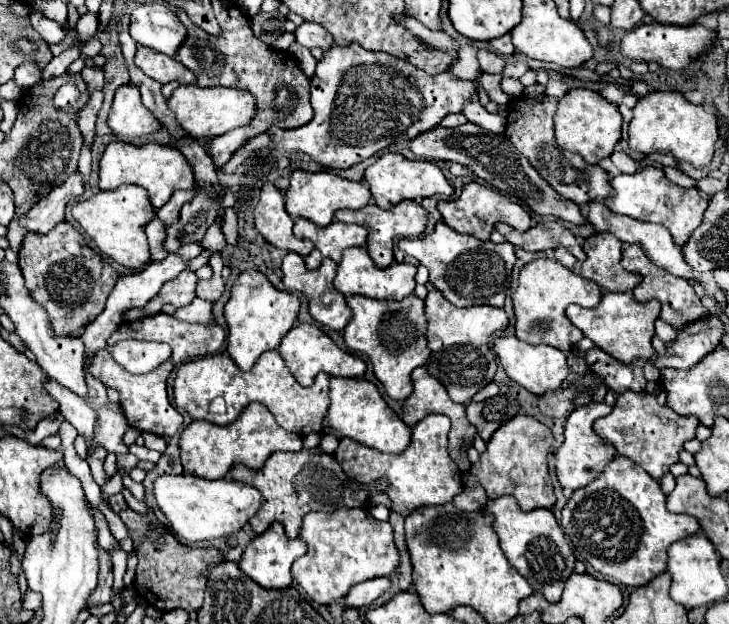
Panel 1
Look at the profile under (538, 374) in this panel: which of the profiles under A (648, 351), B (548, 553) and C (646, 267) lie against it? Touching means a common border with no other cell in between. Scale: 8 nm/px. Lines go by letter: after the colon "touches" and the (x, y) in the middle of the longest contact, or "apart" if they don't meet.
A: apart
B: apart
C: apart

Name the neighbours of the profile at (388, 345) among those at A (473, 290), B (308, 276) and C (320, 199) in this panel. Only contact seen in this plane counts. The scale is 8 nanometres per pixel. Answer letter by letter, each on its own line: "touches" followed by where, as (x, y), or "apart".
A: apart
B: touches (351, 313)
C: apart

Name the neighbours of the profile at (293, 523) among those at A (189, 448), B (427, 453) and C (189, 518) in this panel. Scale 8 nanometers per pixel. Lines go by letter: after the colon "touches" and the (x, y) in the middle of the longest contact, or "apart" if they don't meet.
A: touches (264, 462)
B: touches (340, 465)
C: touches (251, 486)

